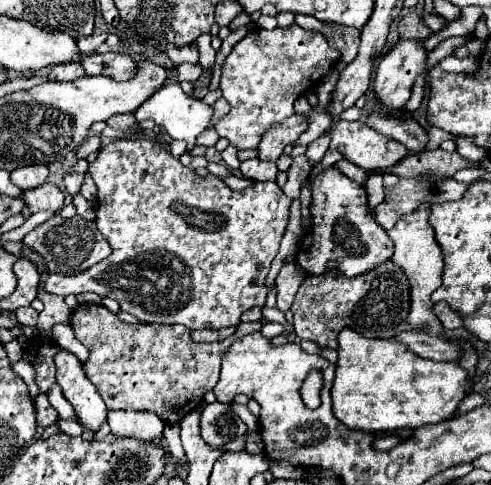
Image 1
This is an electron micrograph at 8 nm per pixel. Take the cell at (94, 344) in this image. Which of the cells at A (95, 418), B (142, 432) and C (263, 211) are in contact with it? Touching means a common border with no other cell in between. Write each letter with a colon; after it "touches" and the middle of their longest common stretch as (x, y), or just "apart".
A: touches (95, 386)
B: touches (140, 410)
C: touches (169, 323)

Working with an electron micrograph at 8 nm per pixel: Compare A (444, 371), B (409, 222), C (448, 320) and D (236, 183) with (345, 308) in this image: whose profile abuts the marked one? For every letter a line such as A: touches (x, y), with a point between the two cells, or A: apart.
A: touches (361, 335)
B: touches (408, 288)
C: apart
D: apart

